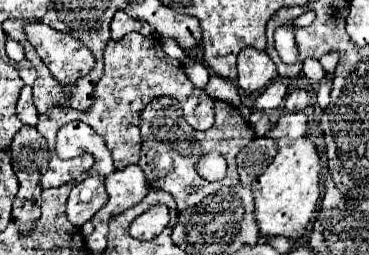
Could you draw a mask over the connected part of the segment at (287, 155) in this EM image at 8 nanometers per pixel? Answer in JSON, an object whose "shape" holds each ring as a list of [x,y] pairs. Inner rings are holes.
{"shape":[[[285,113],[279,117],[277,125],[267,133],[275,139],[279,151],[273,163],[265,169],[261,177],[253,181],[255,197],[255,221],[261,237],[283,235],[287,239],[299,239],[307,233],[307,223],[319,201],[319,179],[323,163],[313,147],[313,141],[305,137],[307,115],[305,113]]]}

